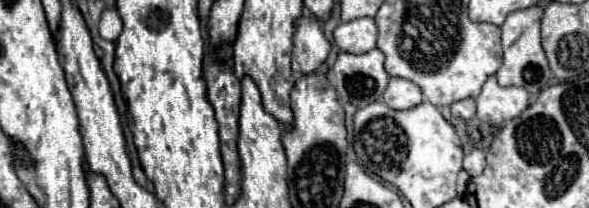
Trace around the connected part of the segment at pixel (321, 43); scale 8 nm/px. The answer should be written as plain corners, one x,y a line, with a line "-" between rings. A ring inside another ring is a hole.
302,16
296,22
294,34
294,54
292,70
294,74
312,74
316,72
330,54
330,42
322,34
320,22
312,16

